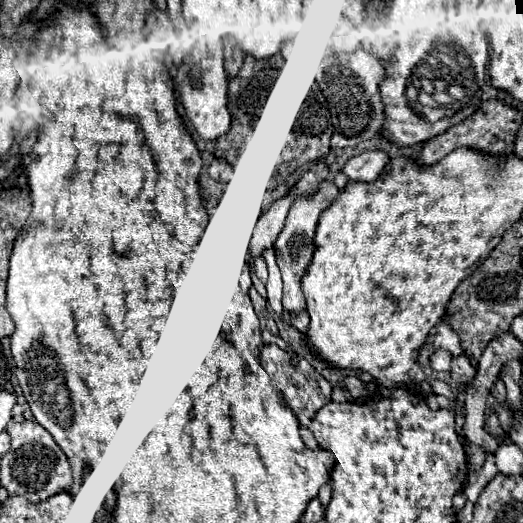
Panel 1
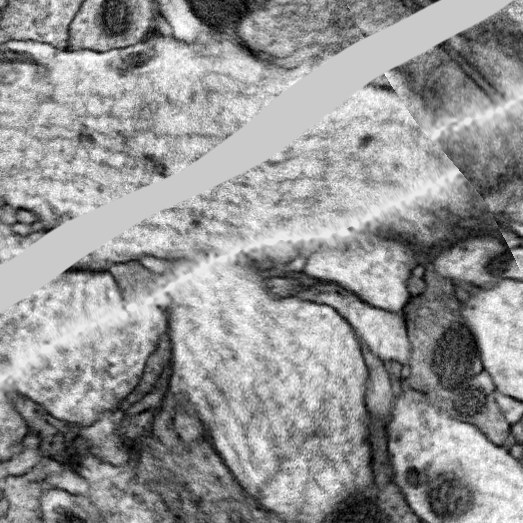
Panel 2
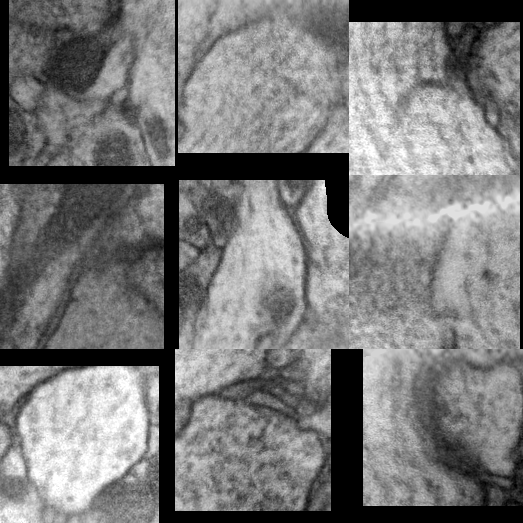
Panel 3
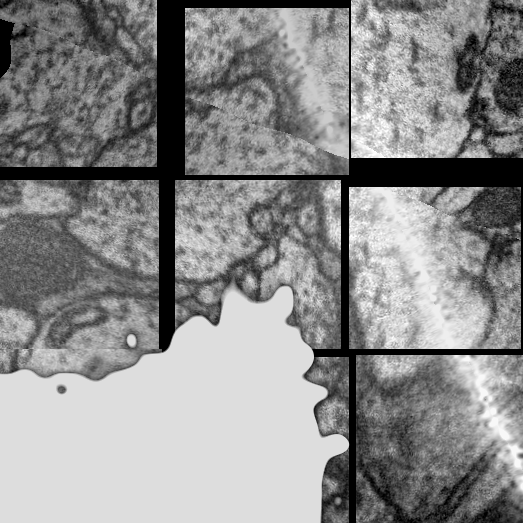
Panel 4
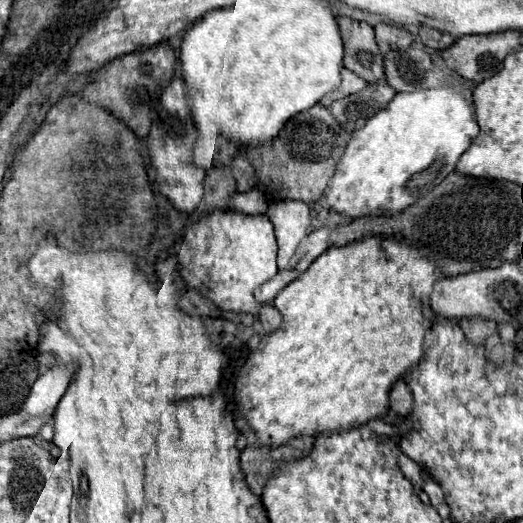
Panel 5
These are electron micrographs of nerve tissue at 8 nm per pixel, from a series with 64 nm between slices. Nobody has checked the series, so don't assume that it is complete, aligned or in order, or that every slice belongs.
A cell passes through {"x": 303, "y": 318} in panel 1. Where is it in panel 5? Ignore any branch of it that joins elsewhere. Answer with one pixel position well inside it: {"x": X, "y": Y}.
{"x": 271, "y": 319}

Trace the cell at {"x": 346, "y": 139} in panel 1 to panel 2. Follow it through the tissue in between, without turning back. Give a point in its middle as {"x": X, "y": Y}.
{"x": 475, "y": 402}

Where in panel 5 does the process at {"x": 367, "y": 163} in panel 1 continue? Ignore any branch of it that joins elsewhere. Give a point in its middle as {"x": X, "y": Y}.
{"x": 313, "y": 245}

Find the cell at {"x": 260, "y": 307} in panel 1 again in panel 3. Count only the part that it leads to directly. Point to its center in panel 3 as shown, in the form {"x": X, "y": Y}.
{"x": 496, "y": 496}

